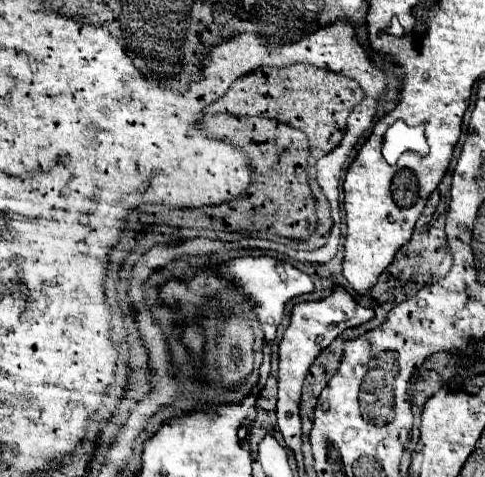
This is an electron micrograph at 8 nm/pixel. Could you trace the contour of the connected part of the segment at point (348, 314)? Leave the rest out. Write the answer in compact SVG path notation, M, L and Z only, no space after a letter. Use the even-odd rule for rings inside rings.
M335 288L331 296L319 302L303 302L293 308L291 324L283 334L279 344L279 402L277 402L277 426L283 434L285 444L299 456L301 454L301 418L299 418L299 400L305 374L315 358L325 350L339 334L347 328L361 326L375 316L373 308L359 306L343 288Z

